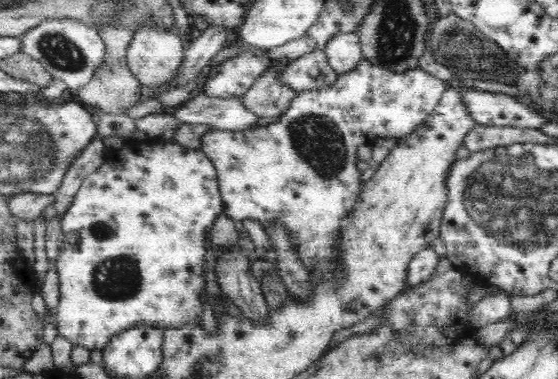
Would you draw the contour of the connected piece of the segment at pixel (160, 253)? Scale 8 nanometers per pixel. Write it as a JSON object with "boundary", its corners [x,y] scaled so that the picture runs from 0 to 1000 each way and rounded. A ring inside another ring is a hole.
{"boundary":[[[278,367],[271,396],[242,401],[224,391],[197,401],[185,433],[170,454],[152,470],[142,509],[134,517],[129,544],[109,580],[111,615],[120,625],[109,644],[109,668],[99,702],[106,731],[106,807],[100,826],[100,868],[104,881],[115,887],[131,910],[147,913],[159,923],[188,918],[188,910],[206,887],[206,879],[224,868],[260,855],[278,865],[306,868],[324,865],[328,855],[349,855],[364,834],[360,770],[367,760],[367,670],[371,639],[367,617],[380,612],[385,586],[400,565],[400,522],[396,520],[391,467],[385,438],[362,404],[360,393],[335,393],[312,369]]]}

